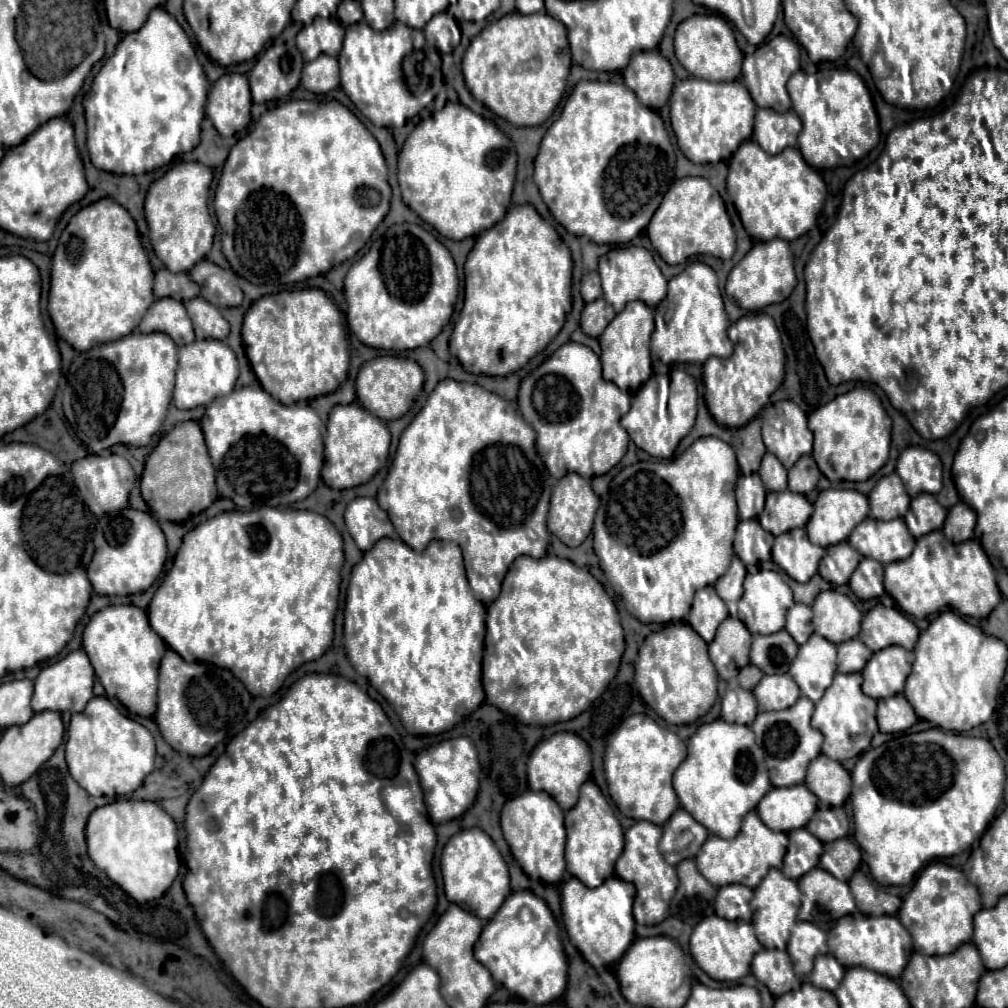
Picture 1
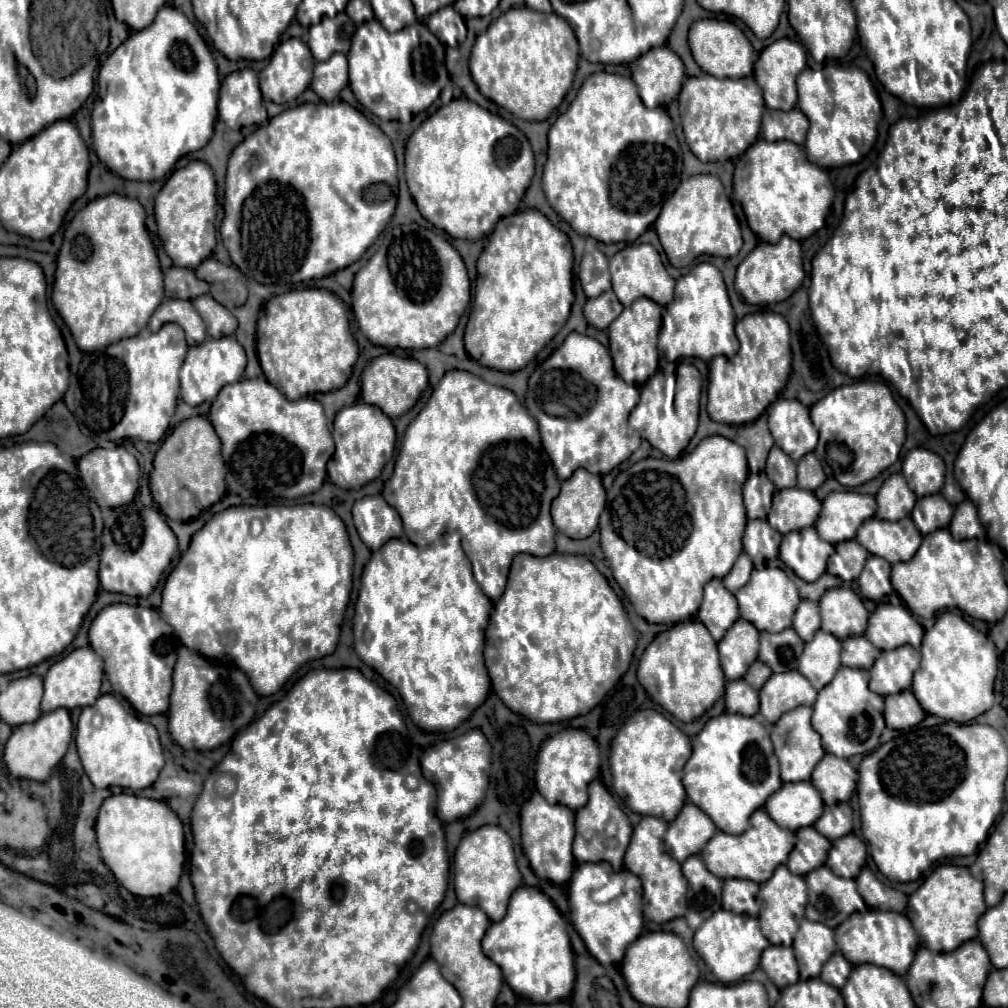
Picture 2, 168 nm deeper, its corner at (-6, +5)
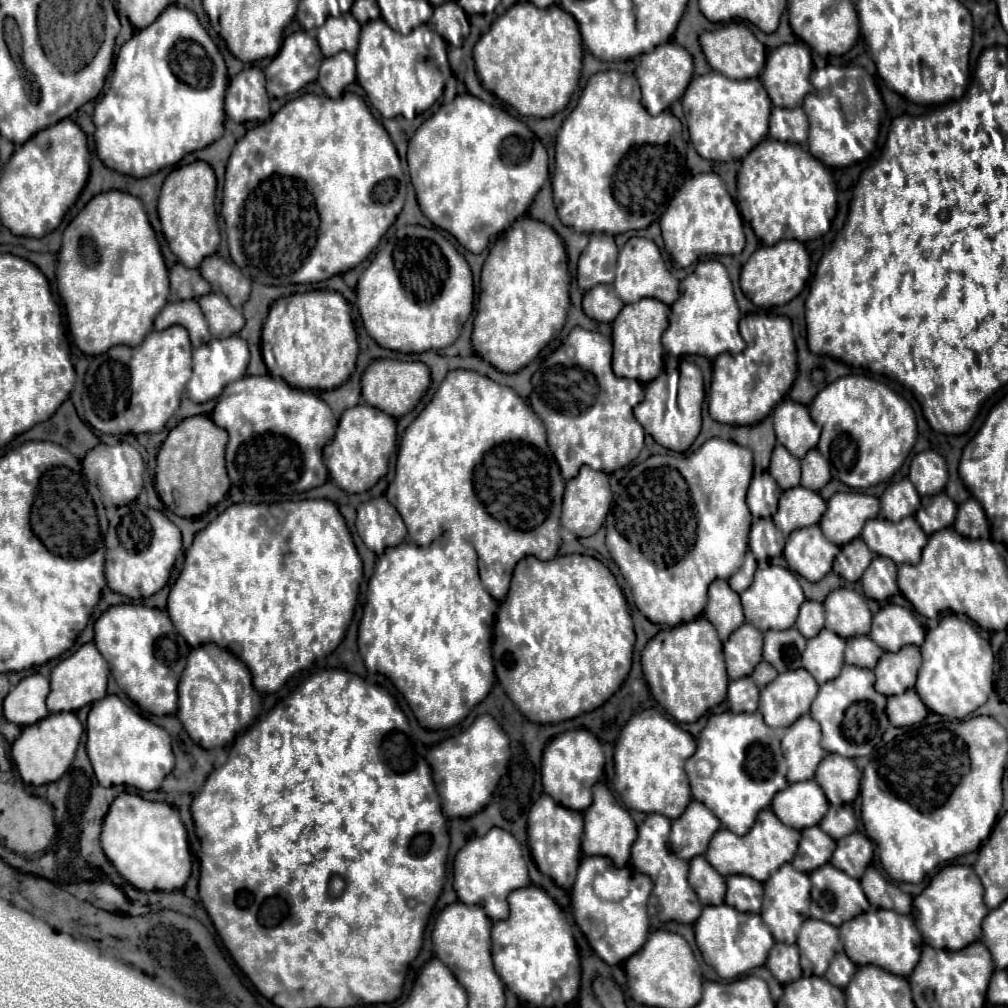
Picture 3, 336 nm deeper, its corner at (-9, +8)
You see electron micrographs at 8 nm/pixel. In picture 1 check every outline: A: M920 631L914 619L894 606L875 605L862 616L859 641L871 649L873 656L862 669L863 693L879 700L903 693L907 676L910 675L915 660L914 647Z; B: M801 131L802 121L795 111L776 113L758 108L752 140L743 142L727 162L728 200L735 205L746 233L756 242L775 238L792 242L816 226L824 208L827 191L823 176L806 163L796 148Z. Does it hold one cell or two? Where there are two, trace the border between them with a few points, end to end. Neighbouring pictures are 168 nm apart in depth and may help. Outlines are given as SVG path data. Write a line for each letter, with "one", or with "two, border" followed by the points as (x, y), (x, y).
A: two, border (913, 650), (893, 644), (873, 652)
B: two, border (752, 140), (770, 154), (781, 152), (786, 147), (795, 147)

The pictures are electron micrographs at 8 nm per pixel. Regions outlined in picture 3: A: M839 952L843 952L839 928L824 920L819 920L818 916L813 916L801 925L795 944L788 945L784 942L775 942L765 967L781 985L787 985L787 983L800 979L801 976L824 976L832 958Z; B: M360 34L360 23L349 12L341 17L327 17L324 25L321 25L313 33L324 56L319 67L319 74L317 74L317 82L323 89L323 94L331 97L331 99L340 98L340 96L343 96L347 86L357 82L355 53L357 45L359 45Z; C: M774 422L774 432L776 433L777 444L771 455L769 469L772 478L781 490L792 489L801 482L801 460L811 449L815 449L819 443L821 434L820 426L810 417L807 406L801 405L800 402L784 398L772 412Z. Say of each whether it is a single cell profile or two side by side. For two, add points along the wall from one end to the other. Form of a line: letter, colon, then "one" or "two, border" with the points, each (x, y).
A: two, border (795, 944), (798, 948), (799, 965), (803, 975)
B: two, border (354, 54), (342, 50), (324, 58)
C: two, border (777, 444), (782, 444), (794, 456), (801, 459)

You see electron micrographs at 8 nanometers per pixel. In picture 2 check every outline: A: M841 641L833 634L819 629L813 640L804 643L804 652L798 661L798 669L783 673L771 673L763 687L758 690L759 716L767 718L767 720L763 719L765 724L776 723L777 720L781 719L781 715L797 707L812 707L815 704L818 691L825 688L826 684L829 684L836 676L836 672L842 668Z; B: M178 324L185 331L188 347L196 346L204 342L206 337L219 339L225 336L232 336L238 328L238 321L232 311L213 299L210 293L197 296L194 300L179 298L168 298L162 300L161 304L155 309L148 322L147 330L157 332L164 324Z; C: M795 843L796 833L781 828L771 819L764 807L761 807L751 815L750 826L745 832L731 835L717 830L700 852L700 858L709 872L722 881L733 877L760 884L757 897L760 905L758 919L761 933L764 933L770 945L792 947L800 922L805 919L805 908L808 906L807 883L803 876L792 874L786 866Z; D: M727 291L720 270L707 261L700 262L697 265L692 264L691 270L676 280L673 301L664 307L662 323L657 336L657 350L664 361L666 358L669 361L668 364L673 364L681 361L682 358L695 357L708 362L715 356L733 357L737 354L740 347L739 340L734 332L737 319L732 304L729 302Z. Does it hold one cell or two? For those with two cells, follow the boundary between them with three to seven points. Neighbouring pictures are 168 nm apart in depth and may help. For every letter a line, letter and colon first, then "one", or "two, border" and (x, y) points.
A: two, border (798, 669), (807, 680), (817, 691)
B: two, border (191, 301), (192, 306), (204, 323), (207, 335)
C: two, border (785, 864), (782, 863), (760, 884)
D: one

